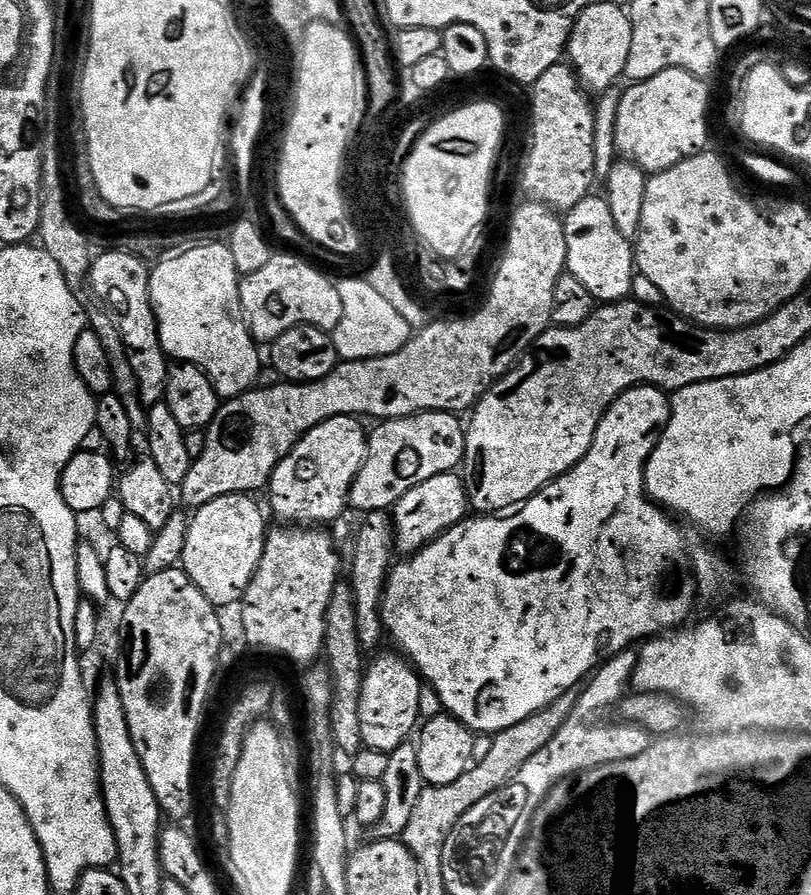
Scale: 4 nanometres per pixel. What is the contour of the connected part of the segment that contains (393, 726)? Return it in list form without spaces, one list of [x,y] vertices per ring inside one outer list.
[[[379,656],[375,657],[377,660],[372,665],[367,665],[361,682],[361,738],[363,747],[391,754],[417,731],[418,721],[421,719],[422,681],[403,659],[400,661],[392,656]]]

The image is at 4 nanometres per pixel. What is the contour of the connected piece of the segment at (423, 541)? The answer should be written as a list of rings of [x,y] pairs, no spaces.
[[[456,472],[438,474],[434,478],[426,478],[418,486],[414,486],[391,509],[392,530],[394,533],[394,548],[397,553],[411,554],[419,552],[432,540],[454,527],[469,515],[468,492],[464,488],[463,475]]]

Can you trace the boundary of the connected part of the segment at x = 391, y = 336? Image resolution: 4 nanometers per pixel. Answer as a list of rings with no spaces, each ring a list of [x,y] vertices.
[[[367,279],[339,281],[338,287],[342,298],[342,322],[338,322],[331,337],[341,361],[368,360],[372,356],[394,354],[408,343],[408,324],[402,315],[368,284]]]

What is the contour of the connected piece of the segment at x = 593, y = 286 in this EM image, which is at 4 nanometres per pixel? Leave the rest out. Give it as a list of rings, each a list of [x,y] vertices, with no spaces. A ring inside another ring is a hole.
[[[589,194],[578,206],[574,206],[563,217],[566,234],[566,258],[568,259],[567,275],[578,278],[586,290],[598,302],[615,304],[618,300],[629,299],[632,295],[632,279],[634,277],[634,244],[618,231],[614,223],[614,214],[610,214],[610,206],[603,195]]]

